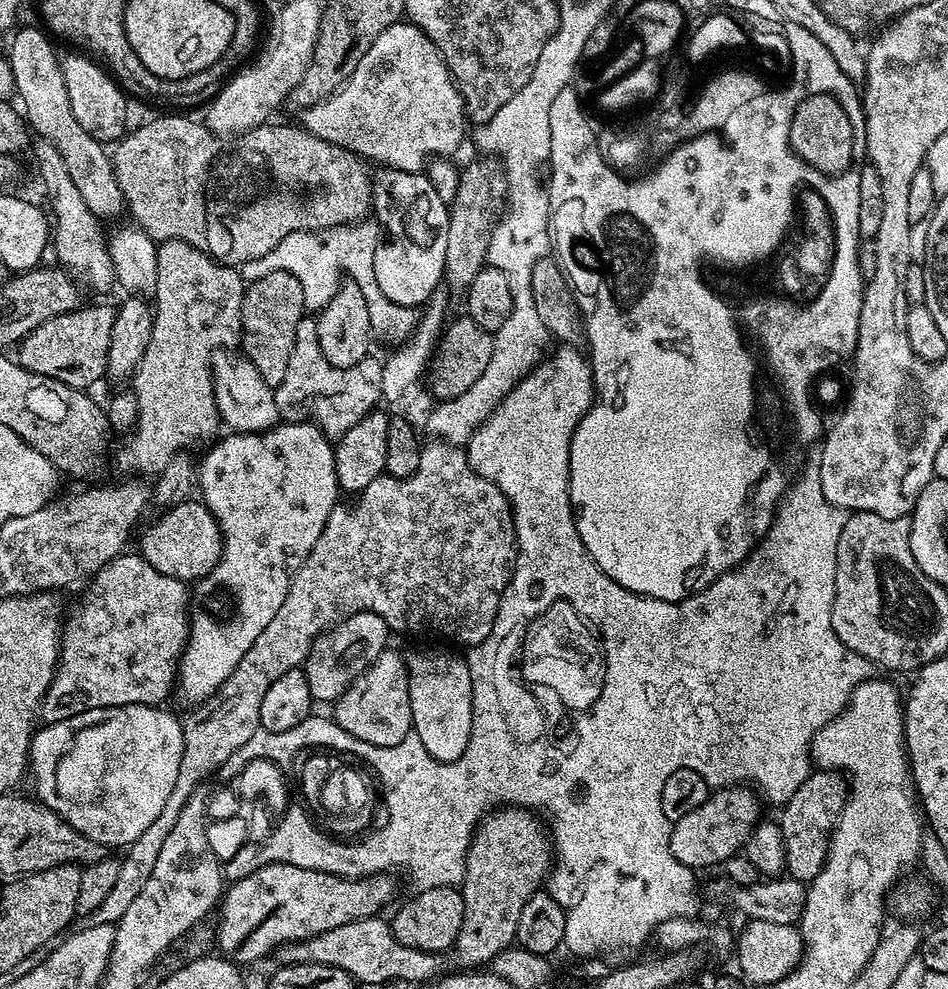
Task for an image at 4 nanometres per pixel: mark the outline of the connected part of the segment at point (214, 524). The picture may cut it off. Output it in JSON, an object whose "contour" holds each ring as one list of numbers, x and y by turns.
{"contour":[[203,502,192,503,175,504,174,507,161,511,160,517,145,530,144,537,140,540,140,548,138,548,139,555,143,556,146,562,150,562,150,566,154,566,154,570,185,582,198,581,210,570,214,570,224,549,224,537,221,536,218,522,212,517,210,509]]}

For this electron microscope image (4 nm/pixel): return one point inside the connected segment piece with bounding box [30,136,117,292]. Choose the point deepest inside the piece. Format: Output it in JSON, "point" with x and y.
{"point":[81,250]}

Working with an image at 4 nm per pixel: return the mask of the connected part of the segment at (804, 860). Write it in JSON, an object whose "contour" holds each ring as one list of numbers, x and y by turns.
{"contour":[[812,770,809,771,806,782,802,782,798,790,794,790,794,798,782,805,781,812,784,813,778,816,778,823,786,850,786,872,791,879,810,882,820,872,820,867,828,857,828,841,832,838,836,819,844,808,848,790,841,773]]}

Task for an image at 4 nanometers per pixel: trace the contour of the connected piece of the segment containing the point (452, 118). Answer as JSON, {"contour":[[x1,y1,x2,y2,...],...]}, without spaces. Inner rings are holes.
{"contour":[[397,22,378,34,374,46,366,50,352,77,333,96,321,104,312,104,303,109,302,116,304,131,322,138,328,144,342,146,365,161,378,160,382,166,396,168,399,172,411,172,414,168,412,152,427,158,448,158,453,155,451,152,464,140,466,105,434,42,430,42,428,35,415,24]]}

